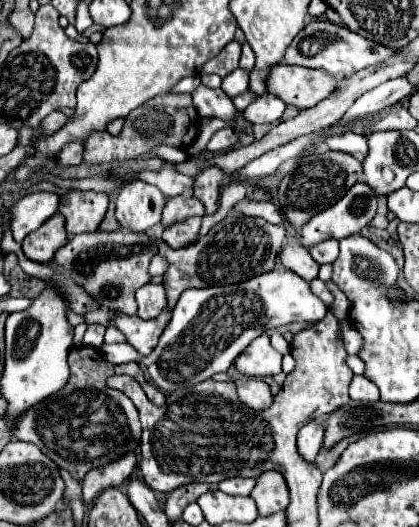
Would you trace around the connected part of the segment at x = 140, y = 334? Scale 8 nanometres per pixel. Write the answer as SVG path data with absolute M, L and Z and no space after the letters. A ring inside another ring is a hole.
M96 309L96 323L102 323L106 327L116 327L124 333L126 343L130 343L140 355L150 355L152 349L158 343L160 333L170 321L170 313L160 313L156 319L142 321L140 317L128 317L128 315L112 315L106 309Z

